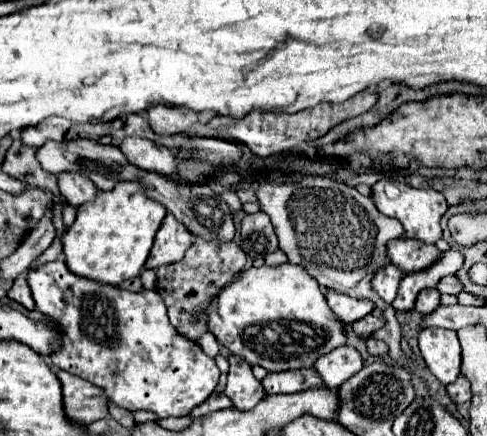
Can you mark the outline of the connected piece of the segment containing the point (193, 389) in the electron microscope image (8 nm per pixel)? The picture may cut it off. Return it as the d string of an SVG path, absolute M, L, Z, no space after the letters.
M63 260L39 266L29 274L27 282L35 298L35 308L59 326L61 346L55 354L51 354L51 364L103 388L105 396L119 408L129 412L149 410L157 416L157 420L163 420L169 416L189 416L195 406L213 394L221 374L215 360L209 358L197 342L183 338L171 326L167 308L155 290L127 292L117 286L99 286L99 282L75 278L75 274L63 266Z

